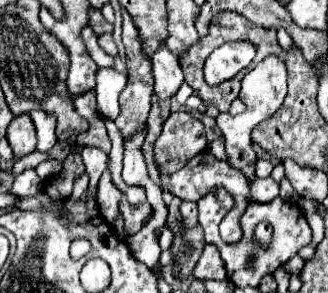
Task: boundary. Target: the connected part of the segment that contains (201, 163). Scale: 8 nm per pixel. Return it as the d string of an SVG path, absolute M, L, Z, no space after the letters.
M201 151L199 155L195 155L181 171L173 173L171 179L169 179L171 193L177 195L179 199L185 199L185 201L199 201L203 195L207 195L215 187L225 187L235 199L235 207L229 211L229 215L219 225L220 236L227 243L236 243L241 240L243 231L239 220L241 215L245 213L249 201L271 201L271 199L275 199L279 195L279 183L275 179L265 177L265 179L255 179L253 183L249 183L247 177L241 171L233 169L227 161L215 159L209 151Z

